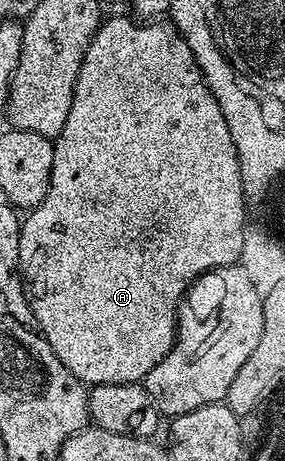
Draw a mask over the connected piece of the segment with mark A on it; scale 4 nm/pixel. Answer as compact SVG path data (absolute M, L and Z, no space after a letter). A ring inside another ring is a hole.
M114 16L99 23L98 33L92 38L82 59L72 110L68 110L68 122L64 122L64 130L53 137L54 157L48 194L44 194L44 202L29 209L27 216L30 217L21 221L22 233L18 239L18 263L34 323L48 346L52 346L56 358L60 358L70 373L87 386L145 381L146 375L166 357L168 350L172 350L176 313L186 289L213 268L238 264L245 250L245 234L248 231L247 197L242 190L242 171L236 146L232 142L232 134L228 134L228 122L224 122L224 114L212 90L206 85L188 42L173 23L139 22L127 16Z

